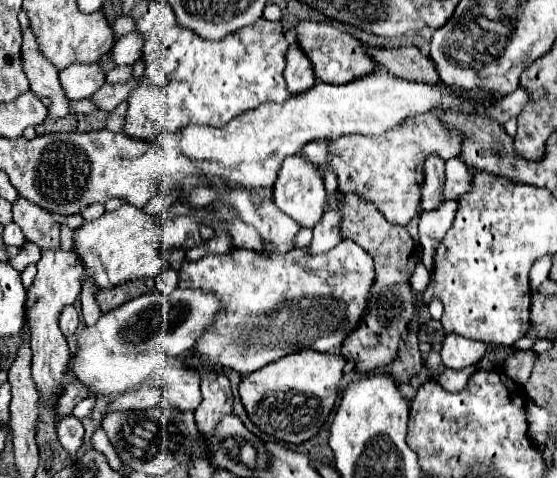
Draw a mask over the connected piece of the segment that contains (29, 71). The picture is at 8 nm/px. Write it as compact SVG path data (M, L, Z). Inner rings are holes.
M22 29L22 65L30 81L30 91L38 97L48 97L48 117L60 119L68 113L68 99L58 83L58 69L40 53L32 29Z

